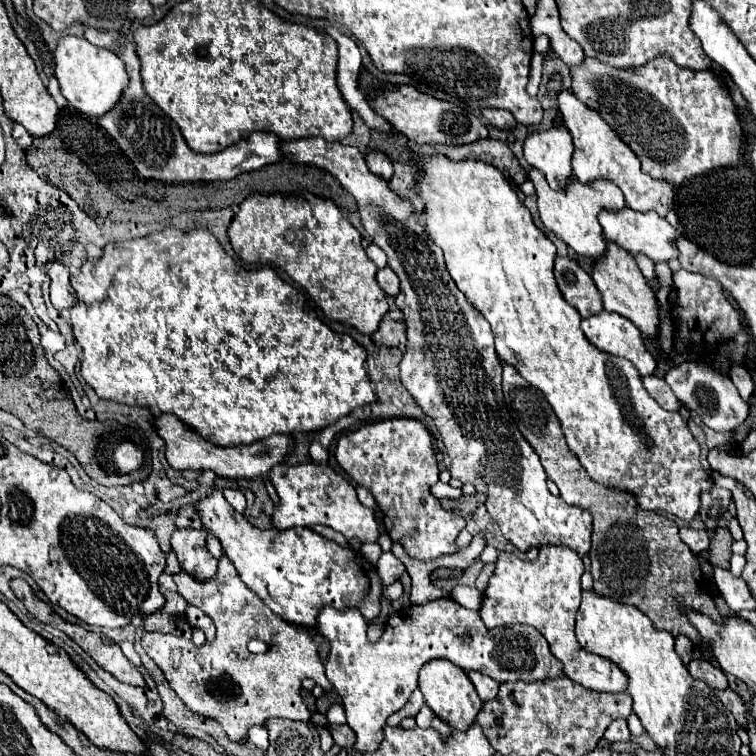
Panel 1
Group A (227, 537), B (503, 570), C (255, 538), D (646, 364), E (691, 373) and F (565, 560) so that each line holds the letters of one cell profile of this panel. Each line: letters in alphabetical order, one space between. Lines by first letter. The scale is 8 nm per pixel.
A C
B F
D
E

